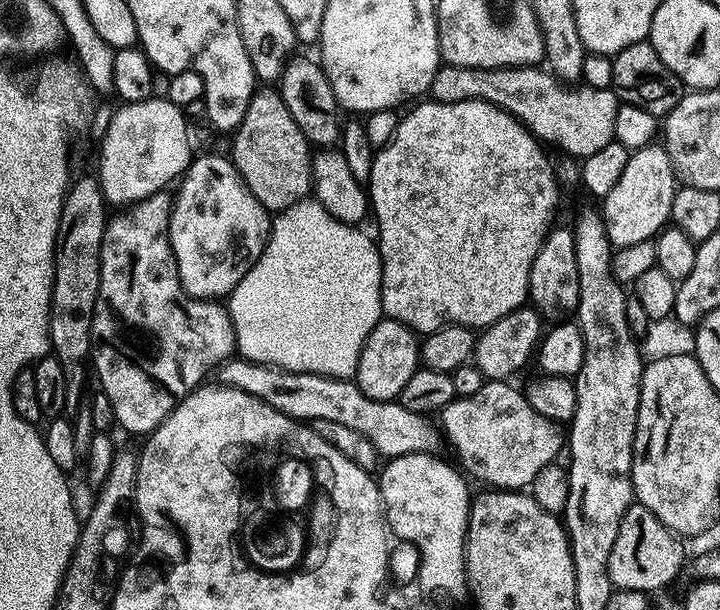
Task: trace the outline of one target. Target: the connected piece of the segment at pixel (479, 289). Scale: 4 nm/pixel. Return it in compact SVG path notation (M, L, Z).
M429 99L428 104L417 103L412 113L407 117L406 115L401 119L400 125L396 128L394 138L383 148L379 149L372 158L372 173L366 182L366 191L370 197L370 212L374 217L376 215L376 228L380 231L378 235L378 247L380 250L380 265L382 266L382 282L380 283L380 307L383 315L390 320L397 320L402 322L406 327L411 328L417 334L427 334L430 332L437 332L438 329L443 328L446 324L462 324L466 328L473 330L483 330L489 324L494 323L498 318L502 318L506 314L510 314L515 308L525 307L526 301L529 299L528 283L530 282L530 270L532 269L532 262L538 250L544 245L544 238L550 231L550 225L553 223L552 215L556 212L556 199L559 198L560 192L556 189L556 176L552 173L552 164L544 157L545 149L542 147L541 141L537 140L511 112L504 111L503 108L496 104L490 104L487 100L463 100L462 102L450 102L449 104L439 104L436 100Z

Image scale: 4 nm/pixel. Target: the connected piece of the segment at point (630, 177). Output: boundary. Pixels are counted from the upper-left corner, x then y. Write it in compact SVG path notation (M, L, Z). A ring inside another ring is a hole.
M649 142L643 148L635 149L626 162L626 170L622 170L622 178L618 178L618 186L602 200L606 234L613 249L652 240L669 223L677 187L678 177L667 147L660 145L659 148L655 142Z

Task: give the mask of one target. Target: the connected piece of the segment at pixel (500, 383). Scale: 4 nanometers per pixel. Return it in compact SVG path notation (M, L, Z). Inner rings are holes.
M488 380L478 390L478 394L461 396L442 409L444 416L444 432L448 435L450 443L456 447L458 455L464 459L464 464L480 480L485 480L485 485L496 490L524 490L534 482L538 470L542 466L553 463L556 456L562 452L562 432L555 423L538 414L530 406L527 395L516 388L511 388L511 383L504 380Z

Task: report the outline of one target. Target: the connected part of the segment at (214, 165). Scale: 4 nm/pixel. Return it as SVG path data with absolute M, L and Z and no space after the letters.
M197 155L184 173L182 183L184 185L181 186L180 193L175 193L172 221L168 224L168 240L172 243L180 281L188 294L198 300L215 301L227 297L252 269L254 262L258 262L268 241L270 213L262 206L262 202L258 202L258 198L254 198L227 155Z

